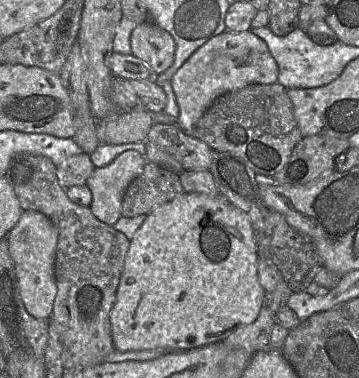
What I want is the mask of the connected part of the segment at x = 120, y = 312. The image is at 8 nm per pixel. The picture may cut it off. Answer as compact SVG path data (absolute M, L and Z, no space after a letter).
M183 192L170 202L151 211L130 240L124 260L123 271L116 291L116 299L110 311L111 337L116 350L121 352L162 349L166 352L187 351L222 342L241 326L252 324L266 303L267 293L259 283L257 272L257 246L254 231L248 215L235 207L218 193L207 196Z

